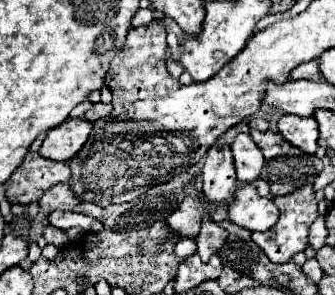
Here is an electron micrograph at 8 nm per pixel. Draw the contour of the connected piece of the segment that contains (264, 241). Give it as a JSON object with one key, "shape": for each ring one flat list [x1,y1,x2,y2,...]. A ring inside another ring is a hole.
{"shape":[[305,184,301,186,299,190,291,192,291,194,285,194,285,196,273,196,273,202,275,206,279,208,281,216,279,216,279,222,267,230,267,232,253,232,251,238,253,242,267,254,267,258,275,264,285,264,289,262,297,252,303,252,307,246,309,246,309,238,307,238,307,232,309,232,309,226,315,222,315,218,319,216,317,212,317,198,315,198,315,190,313,190,313,184]]}

